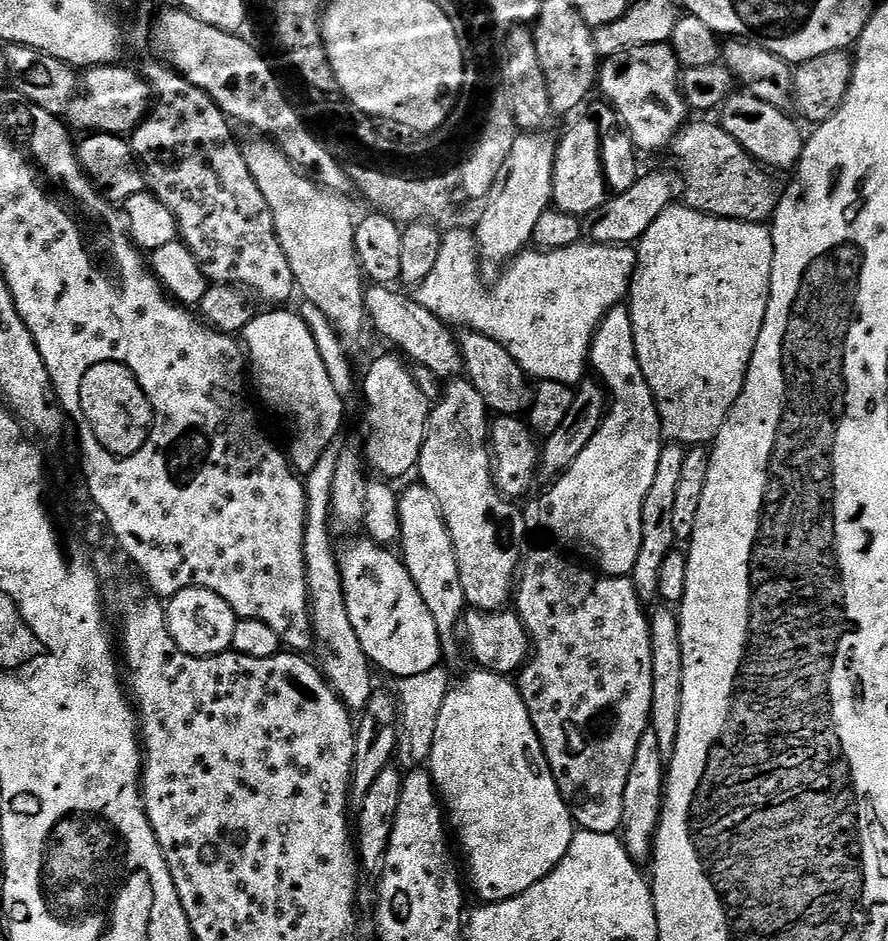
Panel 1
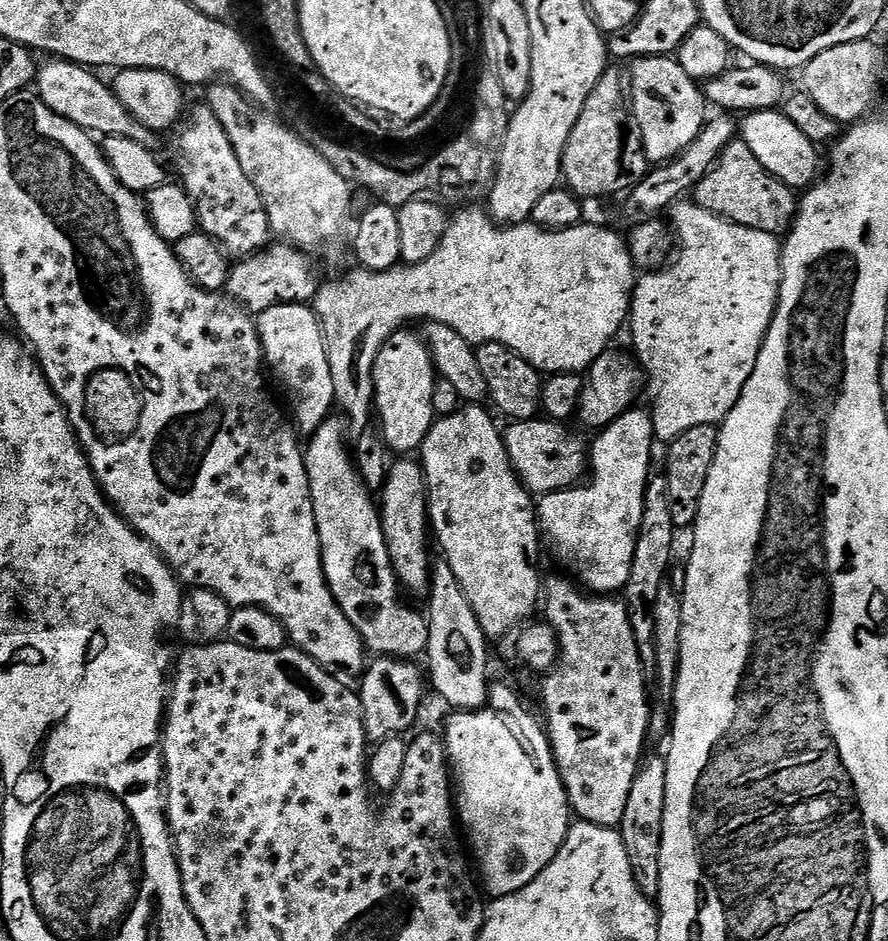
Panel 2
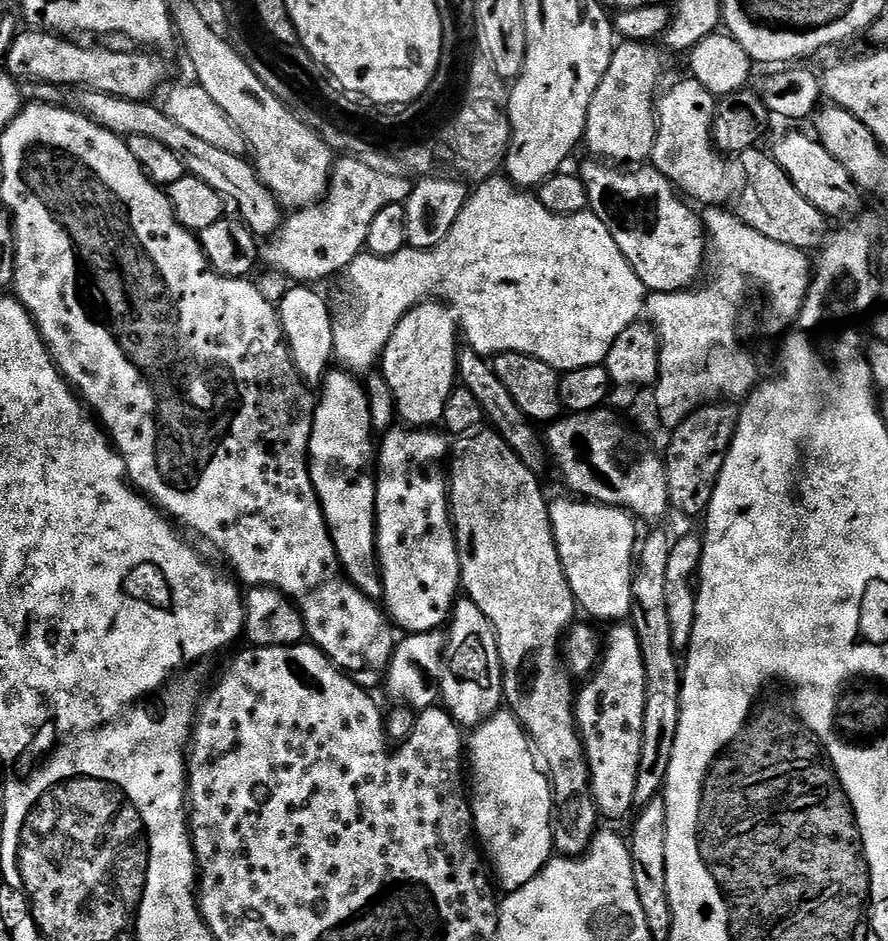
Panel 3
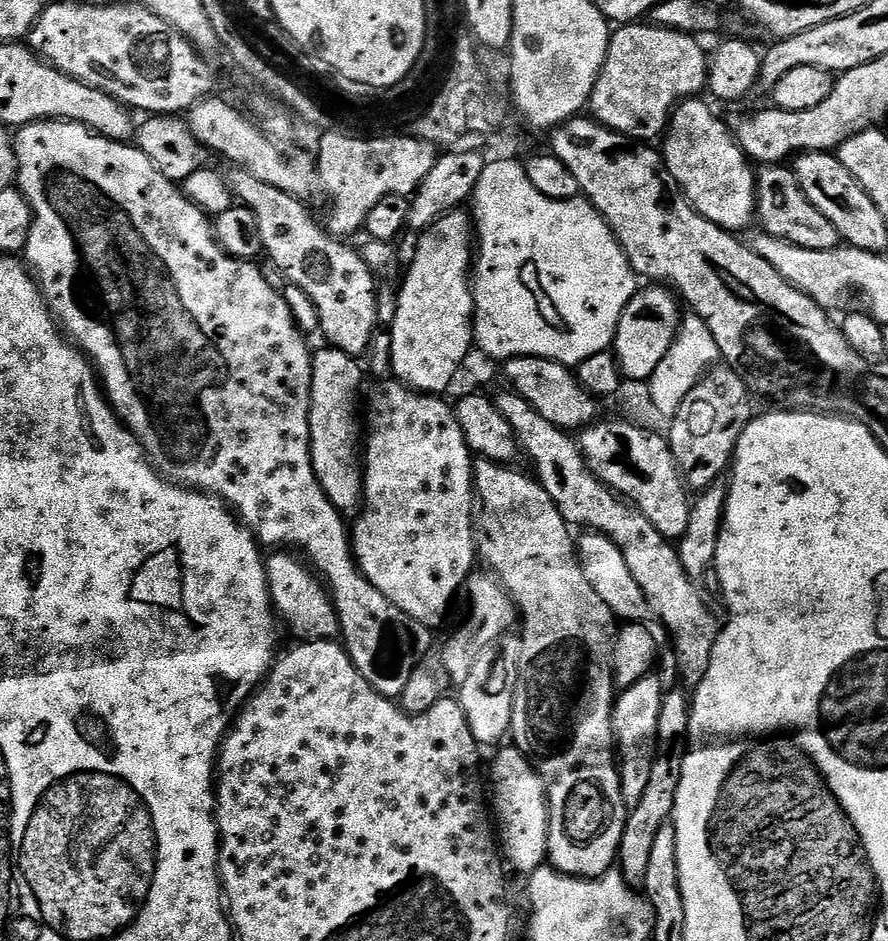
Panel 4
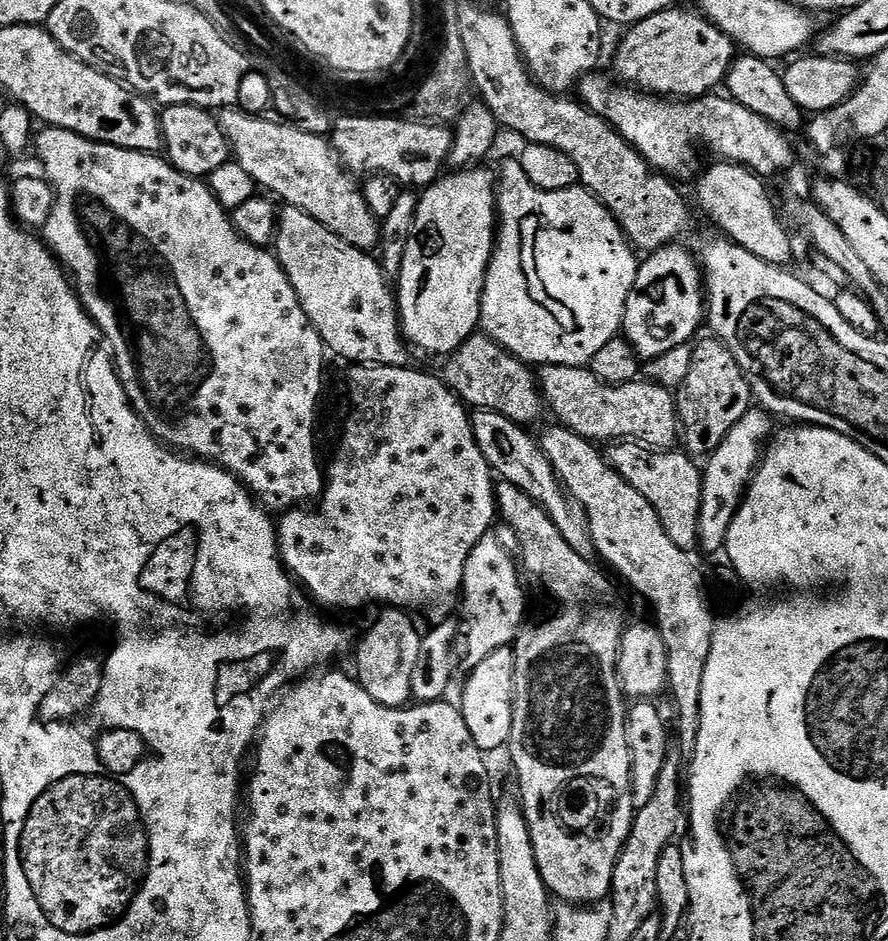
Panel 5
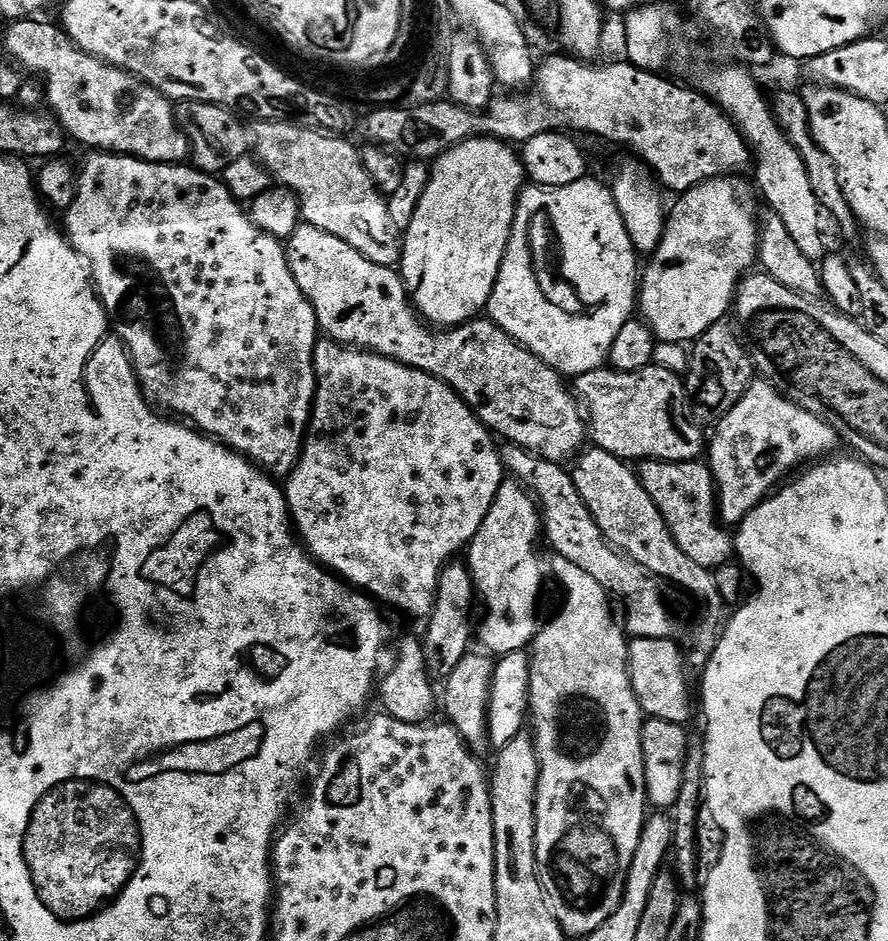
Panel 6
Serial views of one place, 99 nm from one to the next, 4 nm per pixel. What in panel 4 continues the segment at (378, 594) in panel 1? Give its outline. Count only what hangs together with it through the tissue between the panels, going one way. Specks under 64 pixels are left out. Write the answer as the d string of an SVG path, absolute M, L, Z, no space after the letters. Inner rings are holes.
M331 346L323 347L313 353L311 366L311 464L315 477L332 504L341 513L349 514L361 505L363 499L356 402L364 370L355 357Z

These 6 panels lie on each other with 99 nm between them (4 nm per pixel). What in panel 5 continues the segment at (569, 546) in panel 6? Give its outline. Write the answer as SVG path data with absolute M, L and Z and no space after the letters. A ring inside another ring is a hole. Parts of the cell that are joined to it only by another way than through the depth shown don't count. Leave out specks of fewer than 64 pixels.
M477 409L471 413L471 417L475 441L478 442L479 449L482 450L483 457L486 458L493 473L501 481L518 486L518 490L522 490L534 503L542 506L542 510L546 510L554 526L558 526L558 534L566 538L574 554L585 558L591 557L594 552L592 536L588 532L584 514L576 507L572 497L565 492L553 464L541 451L539 441L534 436L531 437L523 425L516 424L497 412Z

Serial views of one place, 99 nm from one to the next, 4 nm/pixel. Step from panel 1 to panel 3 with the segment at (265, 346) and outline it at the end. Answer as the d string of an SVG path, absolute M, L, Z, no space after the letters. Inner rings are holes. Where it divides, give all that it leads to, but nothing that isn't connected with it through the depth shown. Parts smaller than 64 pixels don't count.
M292 286L292 289L278 300L278 311L284 341L288 344L298 374L305 384L316 386L324 379L326 369L333 363L336 347L332 333L333 309L328 309L327 302L312 288L315 287Z

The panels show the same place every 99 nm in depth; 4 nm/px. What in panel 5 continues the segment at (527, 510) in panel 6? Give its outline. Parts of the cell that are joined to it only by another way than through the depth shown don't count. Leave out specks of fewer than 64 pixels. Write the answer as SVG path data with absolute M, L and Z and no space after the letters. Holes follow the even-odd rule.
M489 534L481 538L478 546L470 550L470 558L466 558L464 567L462 593L464 616L468 619L468 649L464 652L464 660L462 656L462 664L468 670L482 666L482 662L499 648L515 645L525 627L524 588L520 585L517 561L508 557L507 550L494 536Z

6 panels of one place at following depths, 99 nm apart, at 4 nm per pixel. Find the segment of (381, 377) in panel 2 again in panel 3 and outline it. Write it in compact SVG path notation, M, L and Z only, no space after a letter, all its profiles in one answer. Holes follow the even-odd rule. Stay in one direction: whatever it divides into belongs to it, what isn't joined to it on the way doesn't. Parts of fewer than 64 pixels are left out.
M425 302L404 315L402 322L390 334L390 342L384 348L382 357L382 373L395 400L395 415L405 425L413 427L427 427L439 425L446 410L446 401L458 384L456 358L458 355L458 321L456 313L443 302Z

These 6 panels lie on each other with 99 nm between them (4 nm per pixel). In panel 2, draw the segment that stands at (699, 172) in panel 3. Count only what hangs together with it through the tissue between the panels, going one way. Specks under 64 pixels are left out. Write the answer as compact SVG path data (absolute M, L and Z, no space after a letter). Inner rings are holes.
M647 56L641 60L631 61L630 68L632 68L630 116L638 129L638 139L642 145L642 151L646 154L649 165L666 164L669 160L681 156L698 138L709 119L710 105L704 99L703 87L697 81L692 80L679 61L672 56Z

